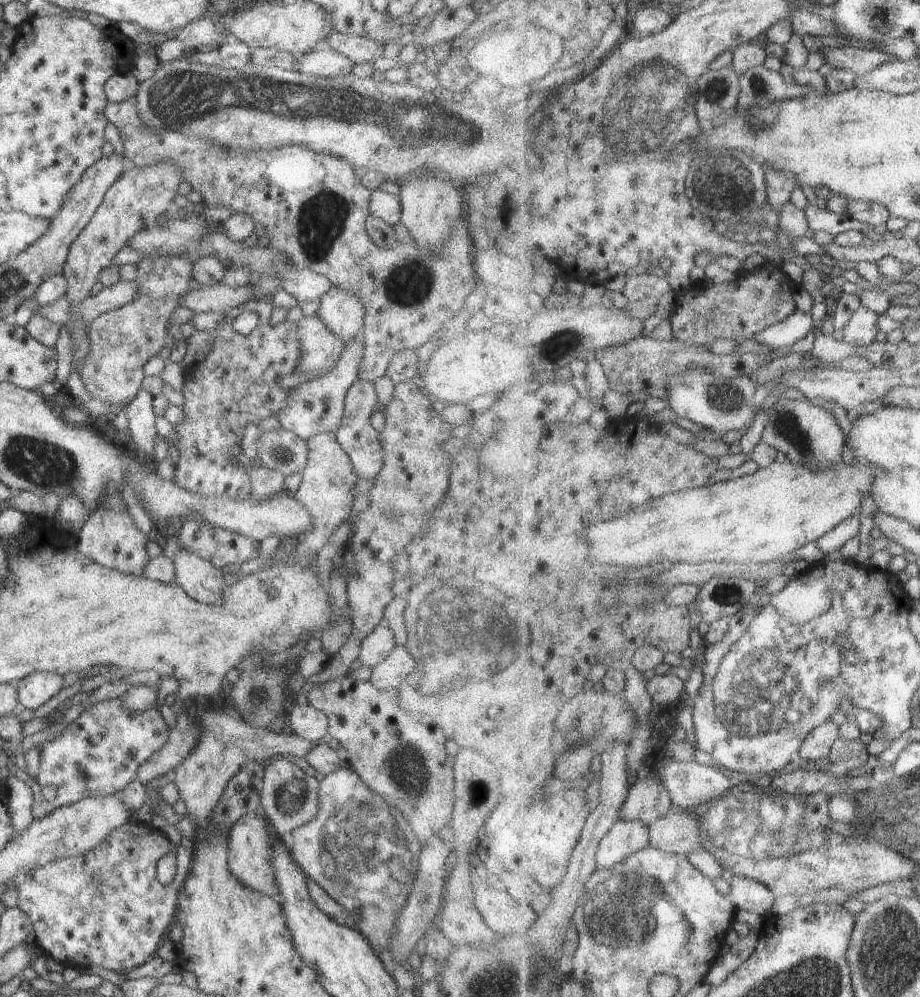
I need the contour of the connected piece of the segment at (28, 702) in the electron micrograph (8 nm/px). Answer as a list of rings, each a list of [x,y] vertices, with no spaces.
[[[33,672],[14,682],[20,708],[36,710],[56,696],[64,686],[64,678],[53,672]]]

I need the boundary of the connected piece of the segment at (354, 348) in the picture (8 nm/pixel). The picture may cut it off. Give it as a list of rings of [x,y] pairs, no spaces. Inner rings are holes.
[[[357,335],[352,342],[344,345],[338,364],[328,374],[308,380],[292,389],[290,404],[284,406],[275,416],[282,425],[282,429],[294,432],[305,441],[322,432],[337,433],[343,417],[346,392],[359,379],[358,366],[362,362],[362,354],[364,354],[363,338],[362,335]]]

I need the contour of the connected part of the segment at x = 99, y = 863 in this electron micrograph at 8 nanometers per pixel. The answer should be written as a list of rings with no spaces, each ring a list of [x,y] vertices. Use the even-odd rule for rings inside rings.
[[[145,821],[144,824],[124,823],[124,826],[112,831],[110,835],[102,840],[100,844],[96,845],[94,849],[90,849],[84,852],[84,854],[80,854],[80,856],[53,860],[52,862],[46,863],[44,866],[40,866],[40,868],[34,868],[30,874],[21,878],[18,885],[17,906],[20,907],[20,910],[22,910],[24,914],[28,914],[28,918],[32,920],[32,927],[34,929],[34,934],[36,934],[34,941],[35,945],[40,947],[47,957],[56,958],[60,964],[64,966],[71,965],[76,969],[83,970],[83,972],[86,972],[93,966],[96,966],[96,968],[100,966],[100,968],[104,968],[104,970],[114,970],[117,974],[122,975],[124,972],[132,971],[150,961],[153,958],[153,954],[157,952],[162,944],[162,940],[169,926],[175,920],[177,900],[190,872],[193,854],[193,850],[185,848],[182,845],[174,846],[172,841],[164,835],[162,831],[156,829],[148,821]],[[170,850],[174,850],[177,856],[176,876],[174,876],[174,880],[171,884],[161,884],[158,882],[158,879],[155,878],[154,870],[160,858],[166,856]]]

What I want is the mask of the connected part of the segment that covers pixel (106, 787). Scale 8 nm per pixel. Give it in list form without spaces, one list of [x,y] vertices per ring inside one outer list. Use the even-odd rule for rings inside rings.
[[[120,698],[86,705],[83,713],[62,727],[53,740],[38,746],[39,771],[30,782],[38,782],[42,788],[53,786],[56,796],[51,800],[33,801],[33,818],[44,818],[52,810],[85,798],[119,794],[135,779],[140,765],[162,750],[169,729],[156,706],[144,712],[130,712]]]

